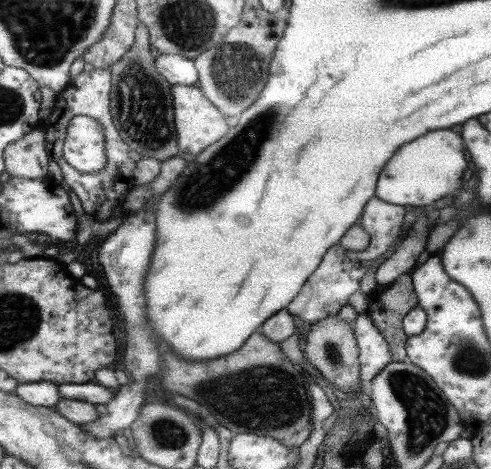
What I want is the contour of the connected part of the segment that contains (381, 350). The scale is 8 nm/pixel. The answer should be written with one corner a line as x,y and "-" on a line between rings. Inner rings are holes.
363,313
351,323
359,345
360,380
366,386
393,362
391,346
368,314

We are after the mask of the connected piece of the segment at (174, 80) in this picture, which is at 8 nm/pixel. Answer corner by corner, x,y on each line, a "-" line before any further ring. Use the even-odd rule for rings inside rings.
161,54
154,58
156,72
164,76
173,86
192,86
199,80
199,71
196,70
194,59
180,54

